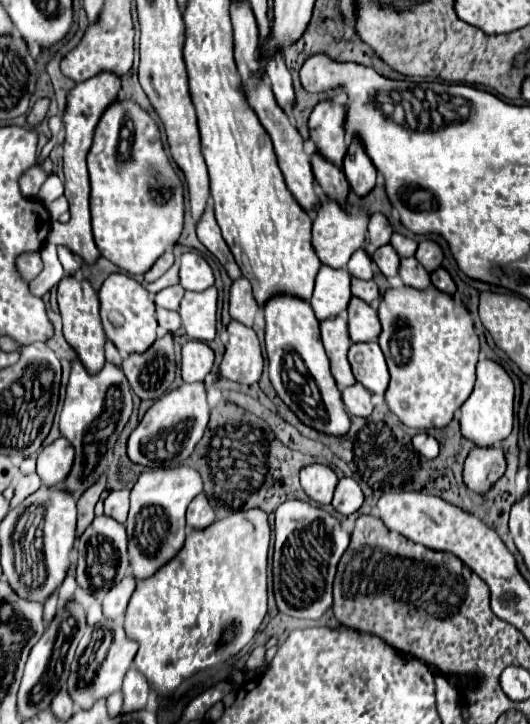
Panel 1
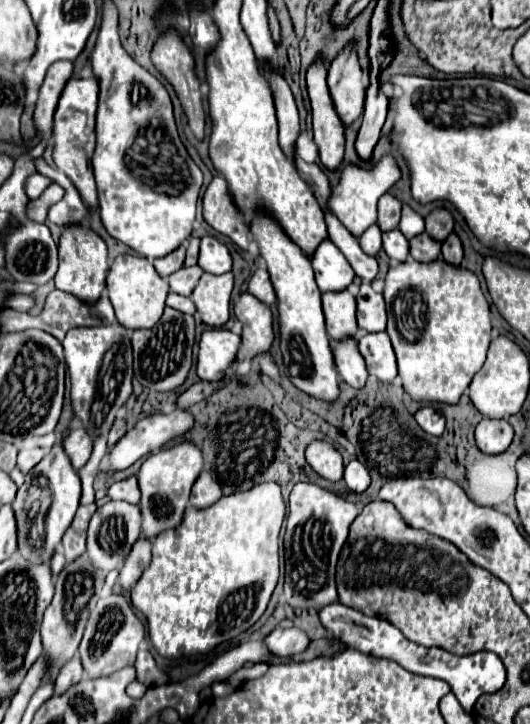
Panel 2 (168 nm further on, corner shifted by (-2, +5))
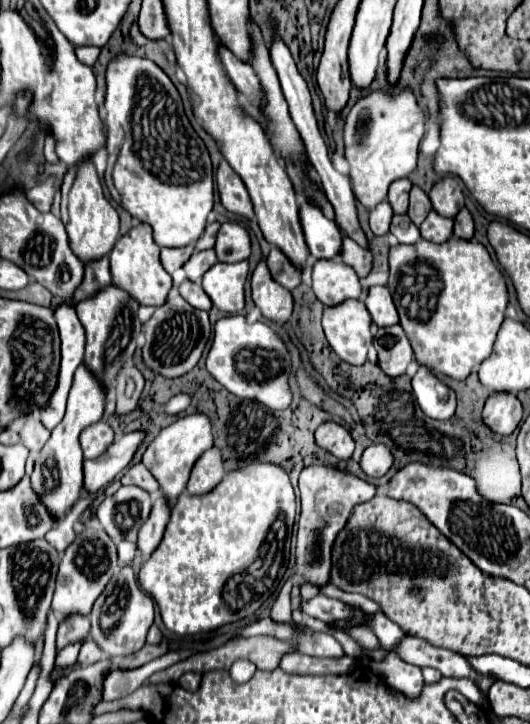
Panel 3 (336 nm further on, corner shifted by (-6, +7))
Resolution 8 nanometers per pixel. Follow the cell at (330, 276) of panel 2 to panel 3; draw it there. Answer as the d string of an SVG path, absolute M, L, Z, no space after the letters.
M302 204L300 222L314 260L334 260L342 254L342 234L338 226L328 220L316 206Z

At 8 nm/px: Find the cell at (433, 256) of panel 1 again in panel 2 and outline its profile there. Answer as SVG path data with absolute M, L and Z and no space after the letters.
M434 208L426 216L426 230L428 234L434 234L438 240L444 240L454 228L454 216L446 208Z

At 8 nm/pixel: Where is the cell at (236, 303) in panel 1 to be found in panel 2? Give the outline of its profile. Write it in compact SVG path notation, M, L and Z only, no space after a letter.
M260 266L254 272L254 276L248 282L248 290L250 290L250 294L262 298L262 302L266 302L268 306L276 304L276 292L274 292L274 286L270 282L270 274L268 274L266 266Z

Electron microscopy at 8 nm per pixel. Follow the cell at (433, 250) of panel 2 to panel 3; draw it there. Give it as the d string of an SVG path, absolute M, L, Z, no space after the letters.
M430 212L430 216L420 224L420 234L424 240L430 240L434 244L444 244L452 236L454 222L448 218L438 216L436 212Z

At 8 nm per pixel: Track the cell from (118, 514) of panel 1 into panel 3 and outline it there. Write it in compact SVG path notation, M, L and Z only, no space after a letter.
M136 464L132 466L124 476L122 476L122 484L124 486L138 486L150 494L158 494L158 482L150 476L150 472L146 470L144 464Z

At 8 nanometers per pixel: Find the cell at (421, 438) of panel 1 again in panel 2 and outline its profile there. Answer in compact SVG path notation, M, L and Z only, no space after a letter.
M422 406L422 408L414 414L414 418L416 418L416 422L422 426L422 430L426 430L428 434L440 436L440 434L444 432L446 420L444 420L444 416L442 416L438 410L434 410L432 406Z

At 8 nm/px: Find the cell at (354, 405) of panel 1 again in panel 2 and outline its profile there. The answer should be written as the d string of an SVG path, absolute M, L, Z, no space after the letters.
M342 338L332 344L332 352L340 378L354 388L362 388L366 384L368 372L366 372L366 362L358 350L358 340Z

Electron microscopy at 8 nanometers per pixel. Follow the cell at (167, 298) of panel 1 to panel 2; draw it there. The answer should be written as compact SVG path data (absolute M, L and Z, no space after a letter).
M198 264L196 266L184 266L178 272L168 276L170 290L176 294L182 294L182 296L190 296L202 274L204 274L204 270Z

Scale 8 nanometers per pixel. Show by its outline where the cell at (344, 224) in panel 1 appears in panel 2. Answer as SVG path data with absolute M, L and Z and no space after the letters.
M384 154L378 162L368 164L368 166L360 166L360 164L344 164L342 174L340 174L340 182L334 186L334 194L330 198L330 210L334 210L334 214L338 214L340 222L350 228L352 234L362 236L362 230L366 230L368 226L372 226L376 222L376 202L378 198L388 192L388 188L392 188L398 180L400 180L400 168L398 162L392 154Z

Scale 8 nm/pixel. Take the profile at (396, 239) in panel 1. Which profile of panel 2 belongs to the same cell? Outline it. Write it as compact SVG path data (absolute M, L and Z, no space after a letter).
M404 204L404 208L402 208L402 220L400 220L398 228L410 240L410 238L414 238L414 234L422 234L422 230L424 230L424 218L416 210L412 210L412 206Z

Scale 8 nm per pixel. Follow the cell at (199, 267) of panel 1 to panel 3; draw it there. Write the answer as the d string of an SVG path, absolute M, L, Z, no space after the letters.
M222 224L216 234L214 252L218 262L242 262L250 256L250 236L240 224Z

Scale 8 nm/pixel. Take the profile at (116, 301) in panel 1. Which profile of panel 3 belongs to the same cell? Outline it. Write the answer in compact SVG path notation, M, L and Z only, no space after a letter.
M146 224L134 226L116 242L114 250L110 252L110 272L112 282L128 292L132 300L138 300L140 306L162 306L172 288L172 278L160 264L160 248L154 244L152 230Z

